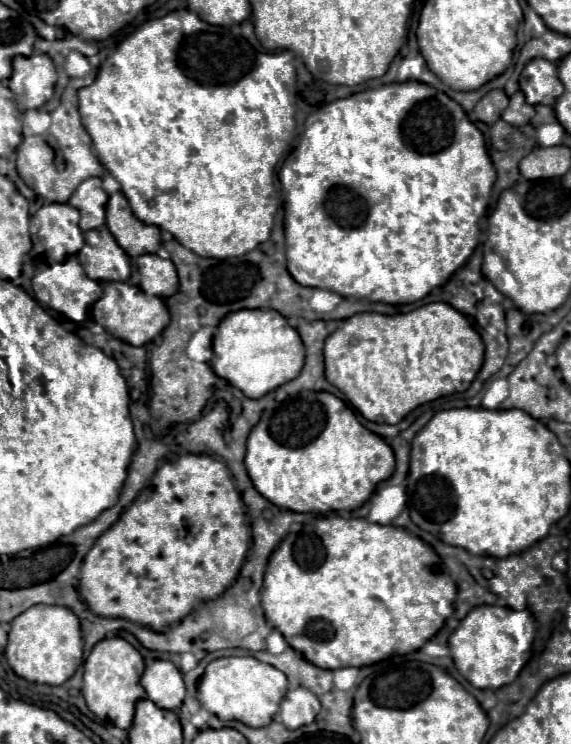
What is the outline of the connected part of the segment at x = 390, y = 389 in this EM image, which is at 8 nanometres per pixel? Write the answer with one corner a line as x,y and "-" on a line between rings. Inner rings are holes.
433,302
395,316
355,314
327,338
323,354
327,380
347,396
363,418
399,424
421,404
465,392
483,364
485,344
463,314
445,302

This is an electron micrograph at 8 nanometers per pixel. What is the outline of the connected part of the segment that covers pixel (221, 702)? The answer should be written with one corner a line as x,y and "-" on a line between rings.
251,656
243,658
217,658
209,662
199,682
199,702
205,710
219,720
239,720
251,728
263,728
271,724
279,710
279,704
287,692
287,676
271,664
263,664

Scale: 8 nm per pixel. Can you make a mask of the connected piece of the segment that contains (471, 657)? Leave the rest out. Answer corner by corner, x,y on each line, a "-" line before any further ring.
477,606
459,624
449,638
449,650
457,670
475,686
497,690
511,684
531,657
535,636
535,618
529,610
511,610
507,606

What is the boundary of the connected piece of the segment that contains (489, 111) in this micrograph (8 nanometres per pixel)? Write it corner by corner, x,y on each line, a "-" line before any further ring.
491,90
487,96
483,96
477,106
475,106
475,116
477,120
485,124
495,124
501,118
501,112
507,108
509,98
503,90

